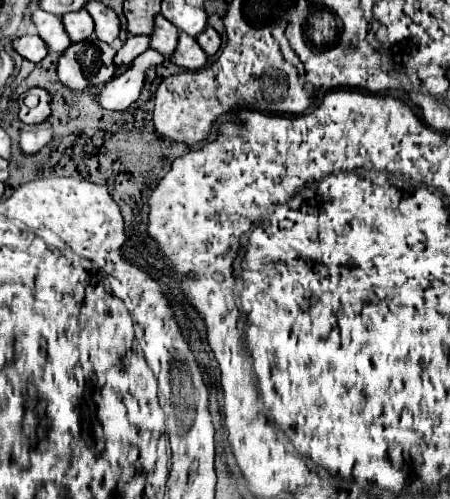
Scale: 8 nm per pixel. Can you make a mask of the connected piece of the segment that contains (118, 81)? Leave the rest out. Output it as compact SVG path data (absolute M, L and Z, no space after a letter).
M147 49L145 53L141 53L125 73L111 79L103 87L103 91L99 93L101 107L111 111L123 111L133 105L145 87L147 71L155 65L161 65L163 61L165 57L159 55L155 49Z

